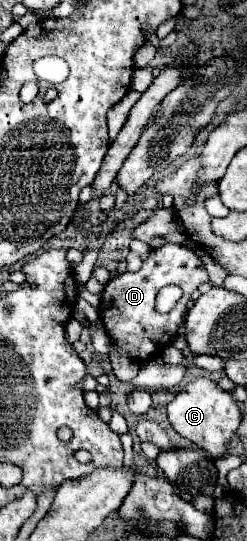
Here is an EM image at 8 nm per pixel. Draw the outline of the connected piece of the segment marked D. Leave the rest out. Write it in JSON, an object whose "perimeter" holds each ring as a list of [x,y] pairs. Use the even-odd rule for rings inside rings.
{"perimeter":[[[165,244],[161,248],[151,250],[147,260],[143,262],[141,270],[135,274],[119,274],[117,278],[109,280],[103,288],[103,298],[101,298],[101,322],[105,326],[107,336],[111,342],[115,342],[121,350],[129,352],[129,356],[137,362],[147,362],[153,360],[159,352],[159,348],[169,346],[175,340],[177,328],[183,322],[187,314],[187,302],[191,300],[191,292],[199,288],[199,284],[207,282],[205,276],[205,266],[199,260],[197,254],[193,254],[185,246],[177,244]],[[175,284],[183,290],[181,300],[175,304],[175,308],[167,314],[157,314],[155,312],[155,296],[163,286]]]}

